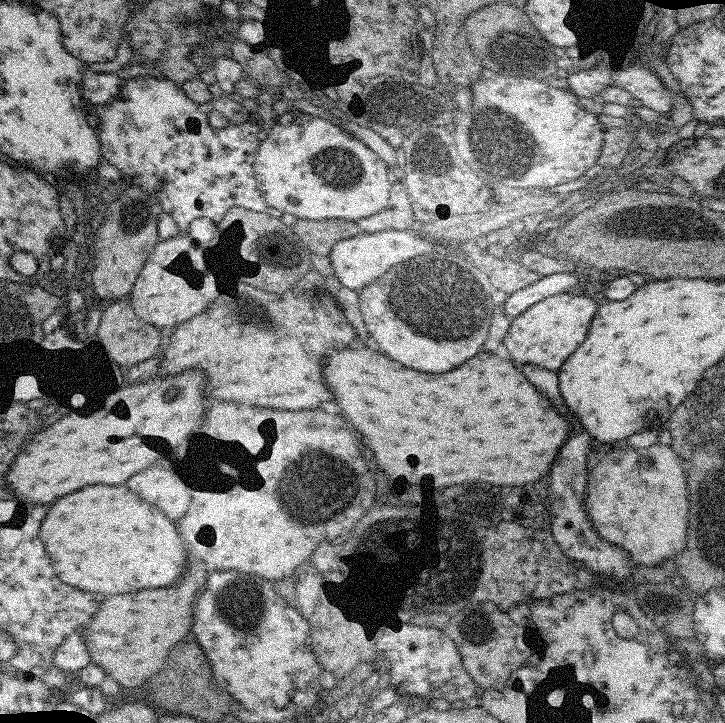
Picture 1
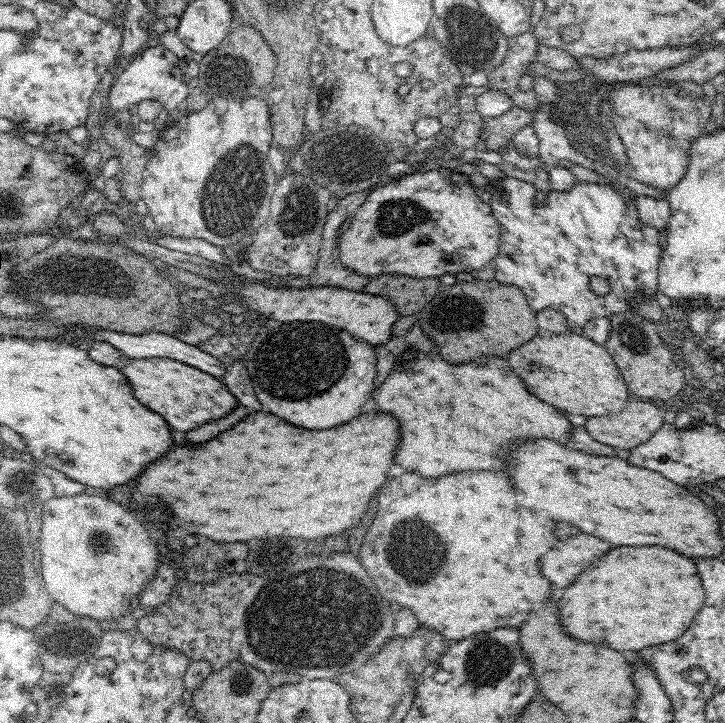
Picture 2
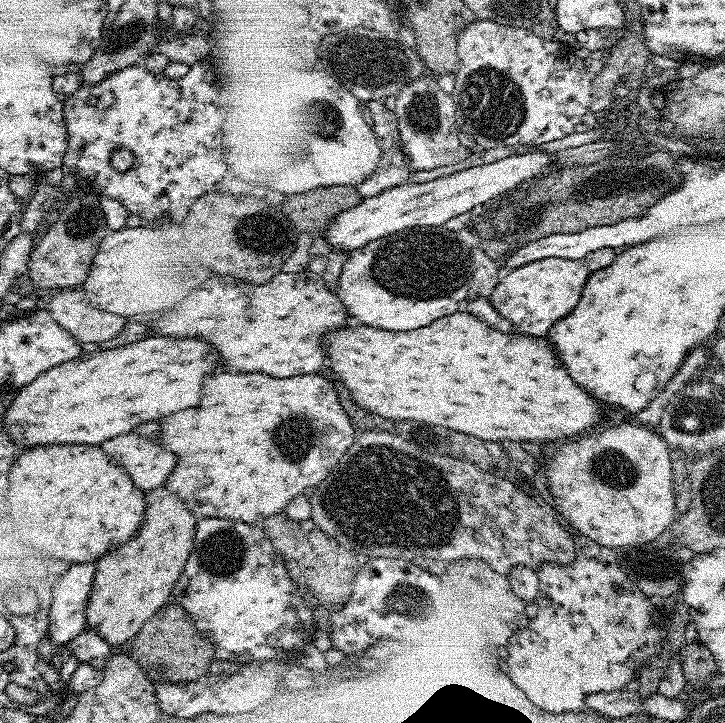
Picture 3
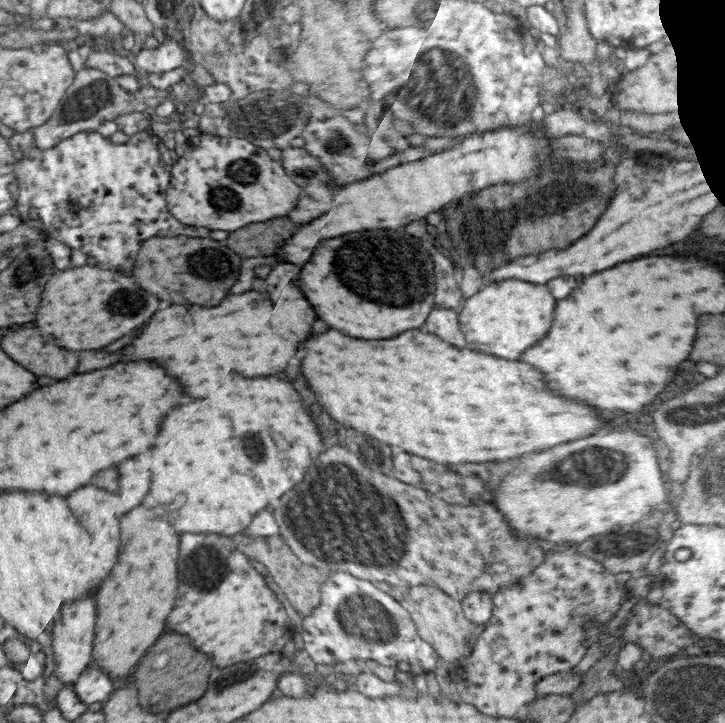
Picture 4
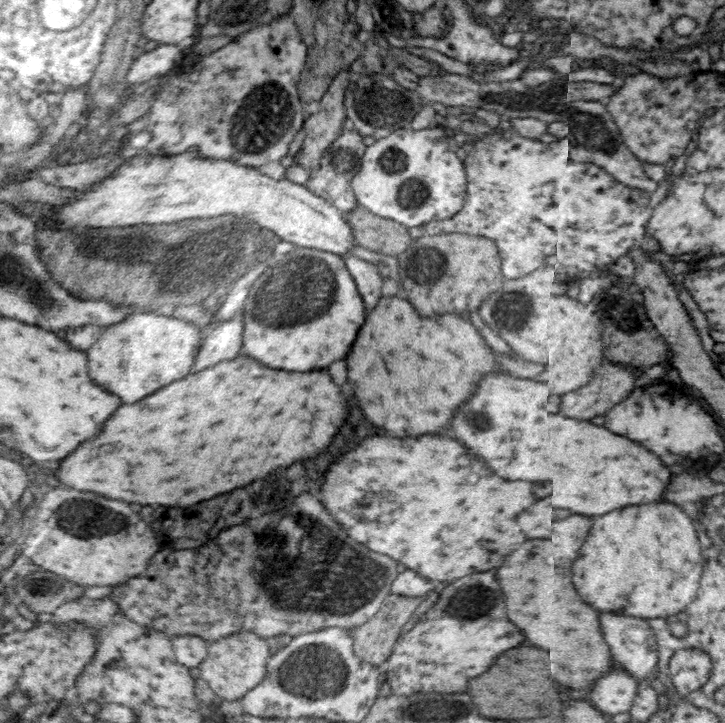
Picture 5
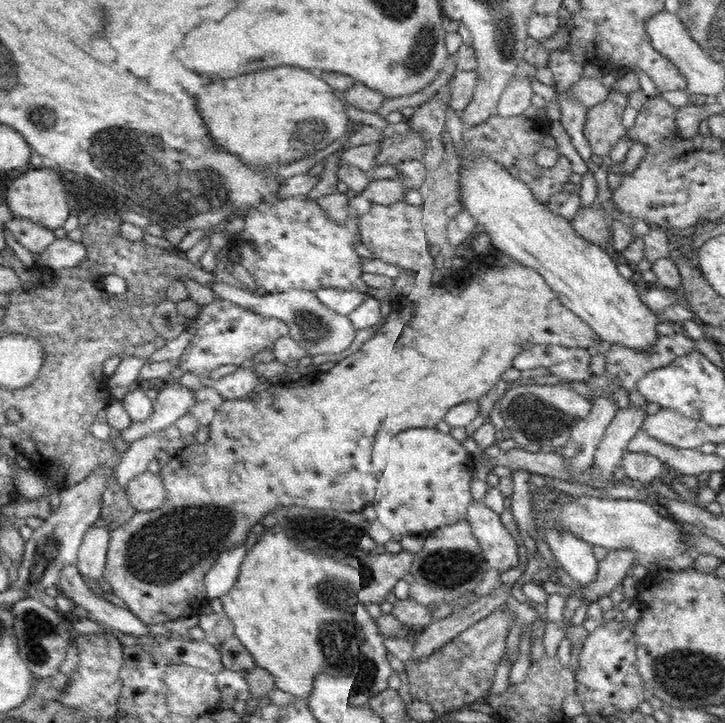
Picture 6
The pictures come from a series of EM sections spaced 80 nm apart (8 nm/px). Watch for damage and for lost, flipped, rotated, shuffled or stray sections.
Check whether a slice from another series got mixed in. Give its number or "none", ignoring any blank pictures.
6

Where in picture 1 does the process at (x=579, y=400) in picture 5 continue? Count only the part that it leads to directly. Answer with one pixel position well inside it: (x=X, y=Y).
(x=131, y=343)

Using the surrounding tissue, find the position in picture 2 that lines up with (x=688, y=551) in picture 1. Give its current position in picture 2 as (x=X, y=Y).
(x=40, y=592)

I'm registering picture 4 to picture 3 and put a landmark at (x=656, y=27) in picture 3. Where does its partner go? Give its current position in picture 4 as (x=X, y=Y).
(x=601, y=11)

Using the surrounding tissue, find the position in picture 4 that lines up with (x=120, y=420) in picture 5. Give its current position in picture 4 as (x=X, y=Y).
(x=534, y=373)

